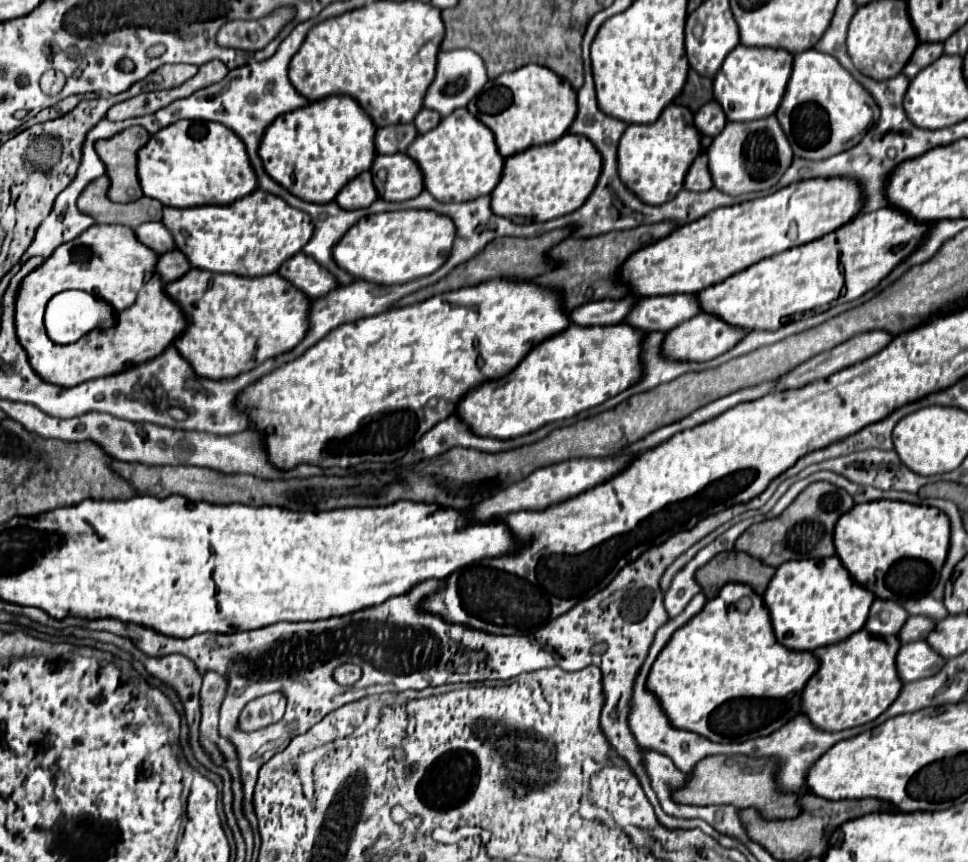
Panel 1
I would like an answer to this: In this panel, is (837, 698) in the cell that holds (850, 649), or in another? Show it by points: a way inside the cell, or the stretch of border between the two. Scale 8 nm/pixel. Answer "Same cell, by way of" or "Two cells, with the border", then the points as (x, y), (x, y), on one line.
Same cell, by way of (862, 657), (859, 672), (834, 688)

